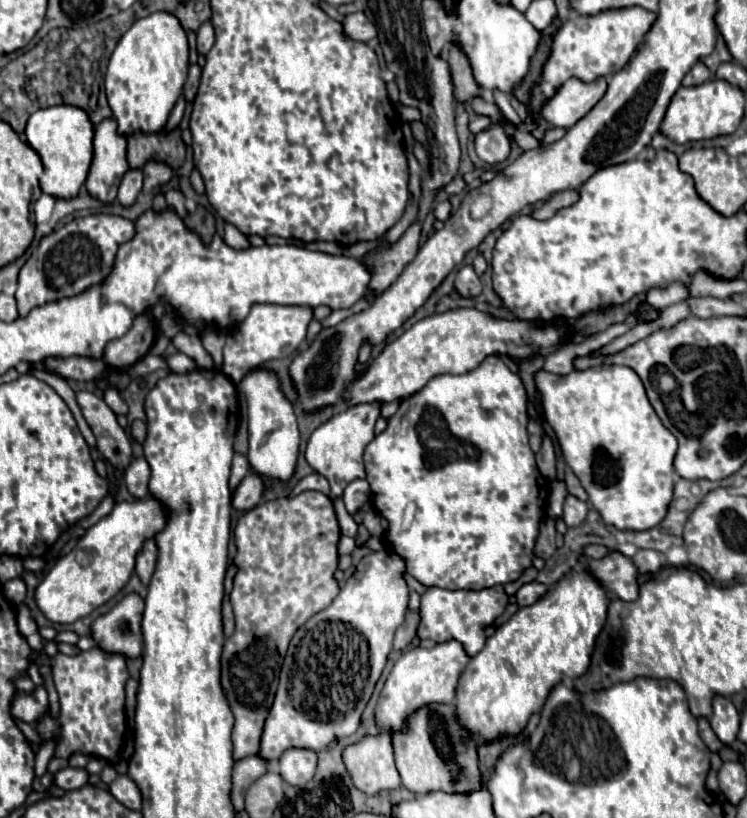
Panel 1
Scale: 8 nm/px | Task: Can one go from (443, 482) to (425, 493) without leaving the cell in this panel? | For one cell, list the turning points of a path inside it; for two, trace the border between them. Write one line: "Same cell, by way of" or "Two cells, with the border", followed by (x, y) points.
Same cell, by way of (434, 489)

